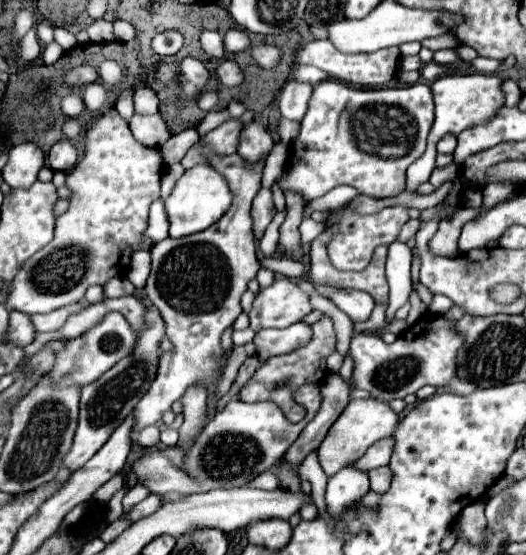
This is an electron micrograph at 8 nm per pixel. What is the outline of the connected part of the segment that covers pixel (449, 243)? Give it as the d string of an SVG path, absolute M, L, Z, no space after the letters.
M460 207L450 219L442 219L436 235L430 239L428 247L432 255L438 257L458 257L458 237L462 231L462 225L474 217L478 217L482 208Z

